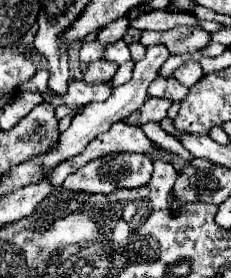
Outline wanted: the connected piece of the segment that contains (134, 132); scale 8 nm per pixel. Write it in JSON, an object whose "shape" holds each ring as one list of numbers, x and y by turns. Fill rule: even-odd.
{"shape":[[116,122,108,132,96,136,96,140,92,140,84,148,84,152,80,152,72,160,60,162,60,166,48,170,44,176,52,182,54,188,58,188,66,180,66,176,74,174,76,170,80,170,88,162,92,162,96,158,102,158,102,156,110,156,110,154,122,154,122,152,144,154,144,156,150,156,152,160,160,158,160,152,156,148,156,144,146,138,142,128]]}

